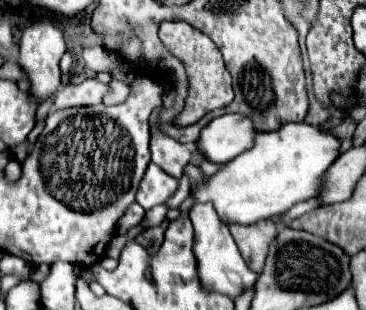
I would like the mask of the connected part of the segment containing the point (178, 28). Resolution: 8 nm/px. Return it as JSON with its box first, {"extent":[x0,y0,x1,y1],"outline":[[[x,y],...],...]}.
{"extent":[158,22,234,126],"outline":[[[162,22],[160,32],[158,32],[162,44],[184,64],[186,68],[186,78],[188,78],[188,94],[186,94],[186,104],[182,112],[176,116],[174,124],[176,126],[190,126],[204,114],[216,108],[224,108],[234,100],[232,92],[232,78],[224,66],[220,50],[210,44],[210,38],[204,36],[202,32],[194,30],[186,22]]]}

